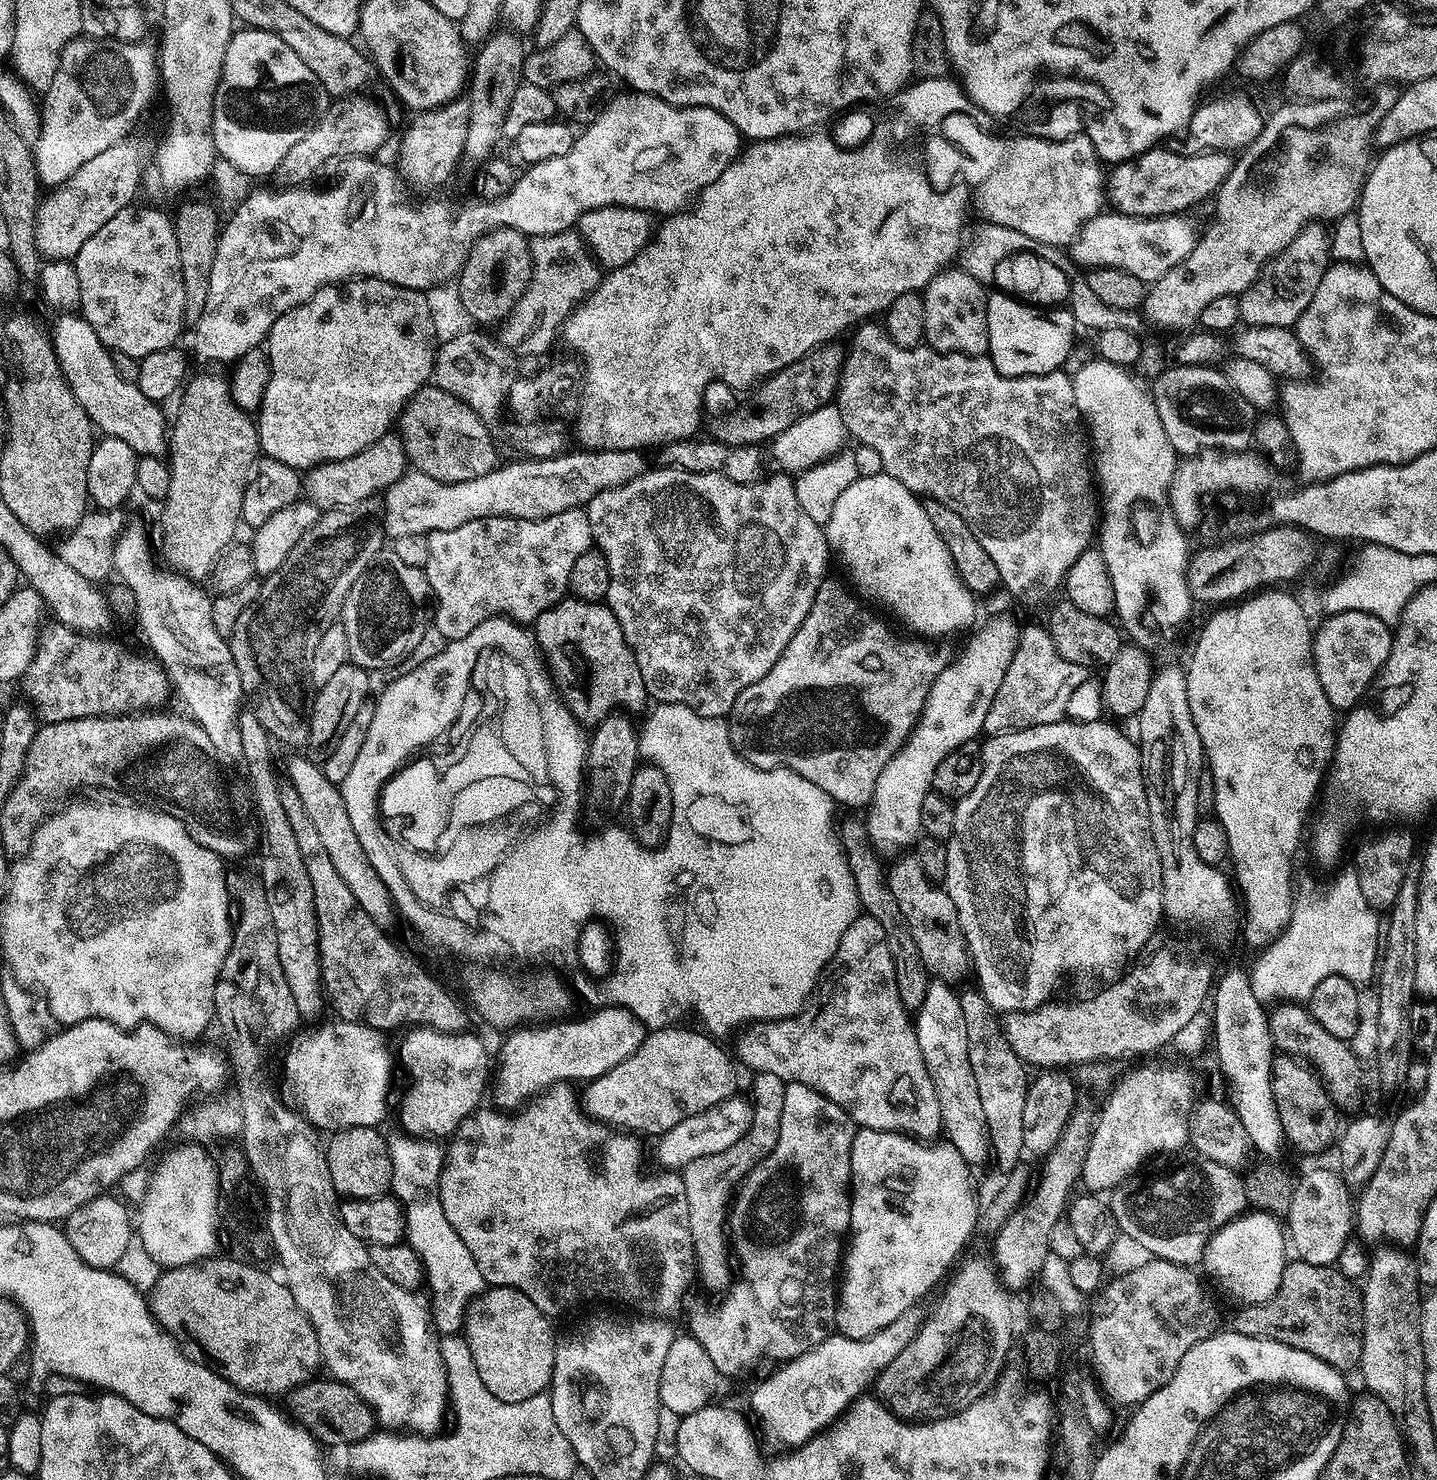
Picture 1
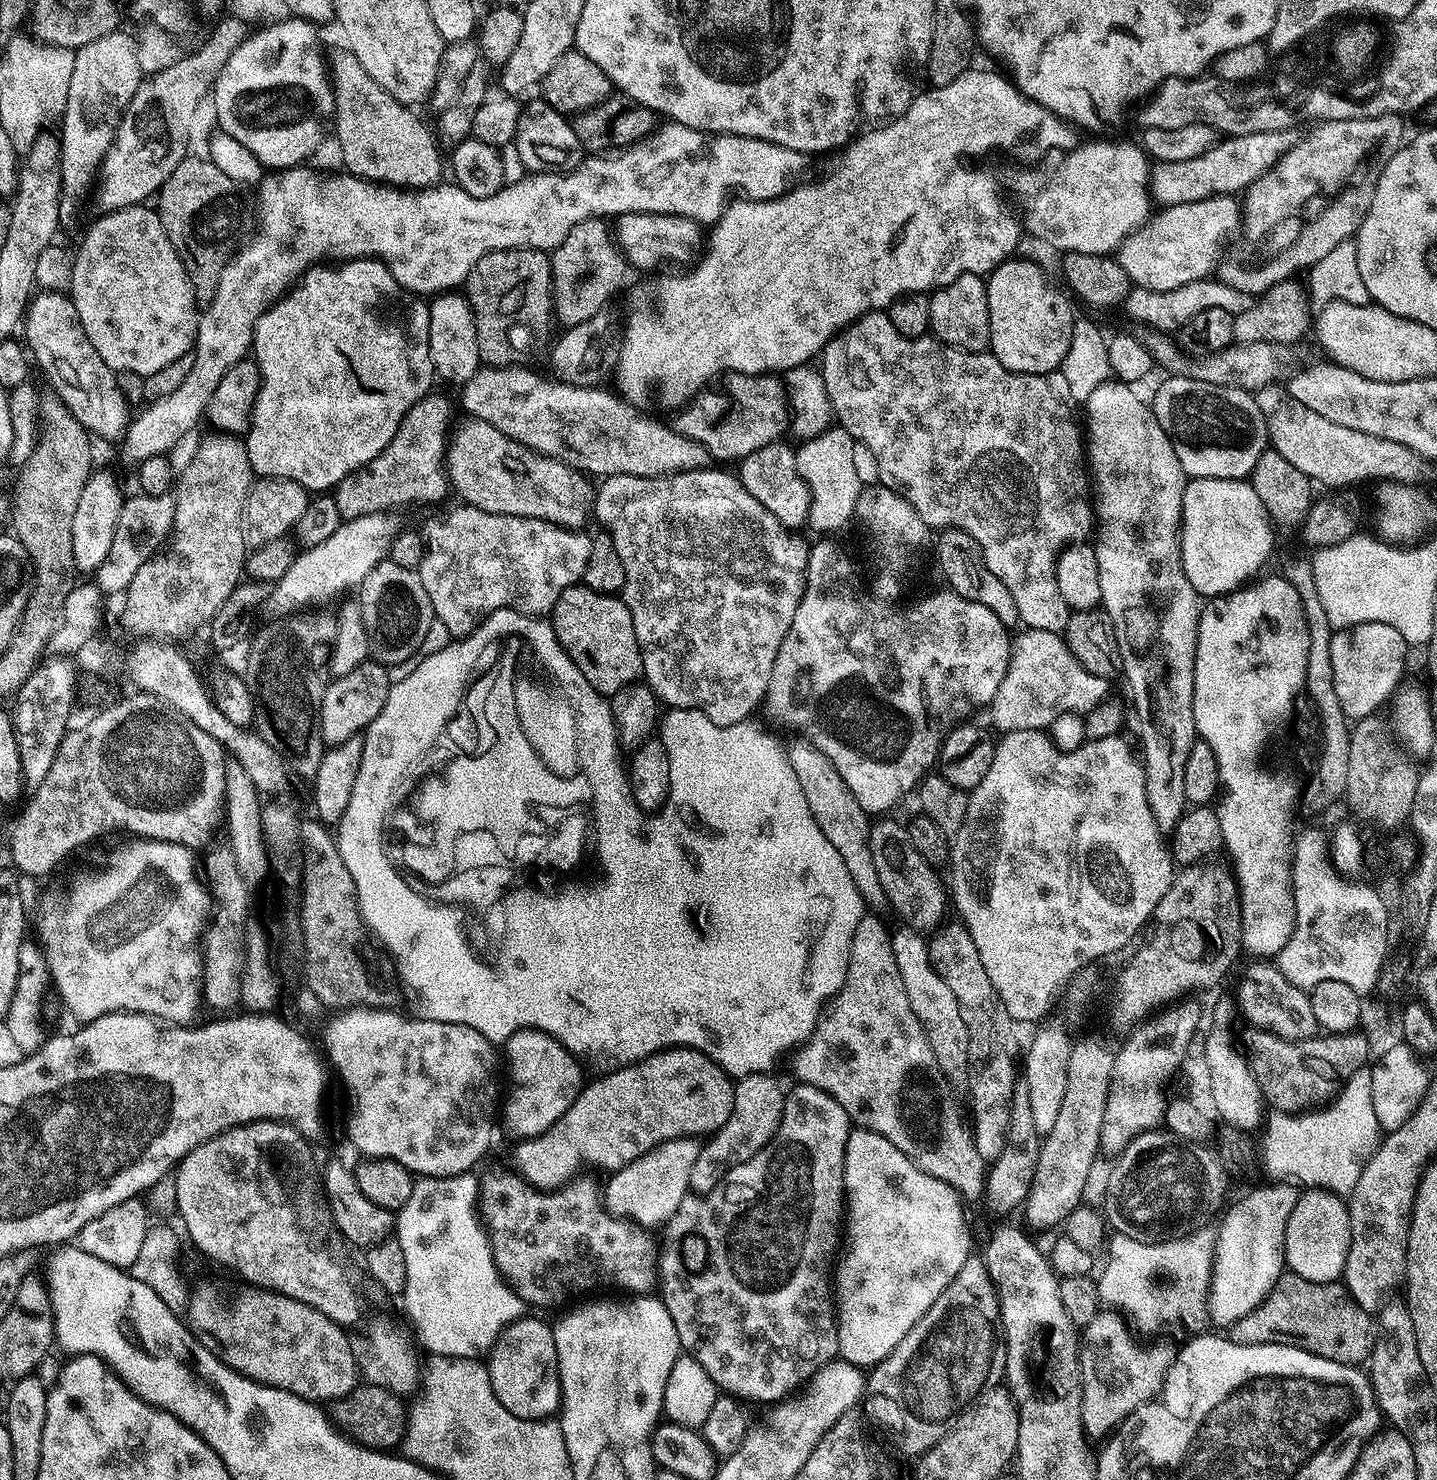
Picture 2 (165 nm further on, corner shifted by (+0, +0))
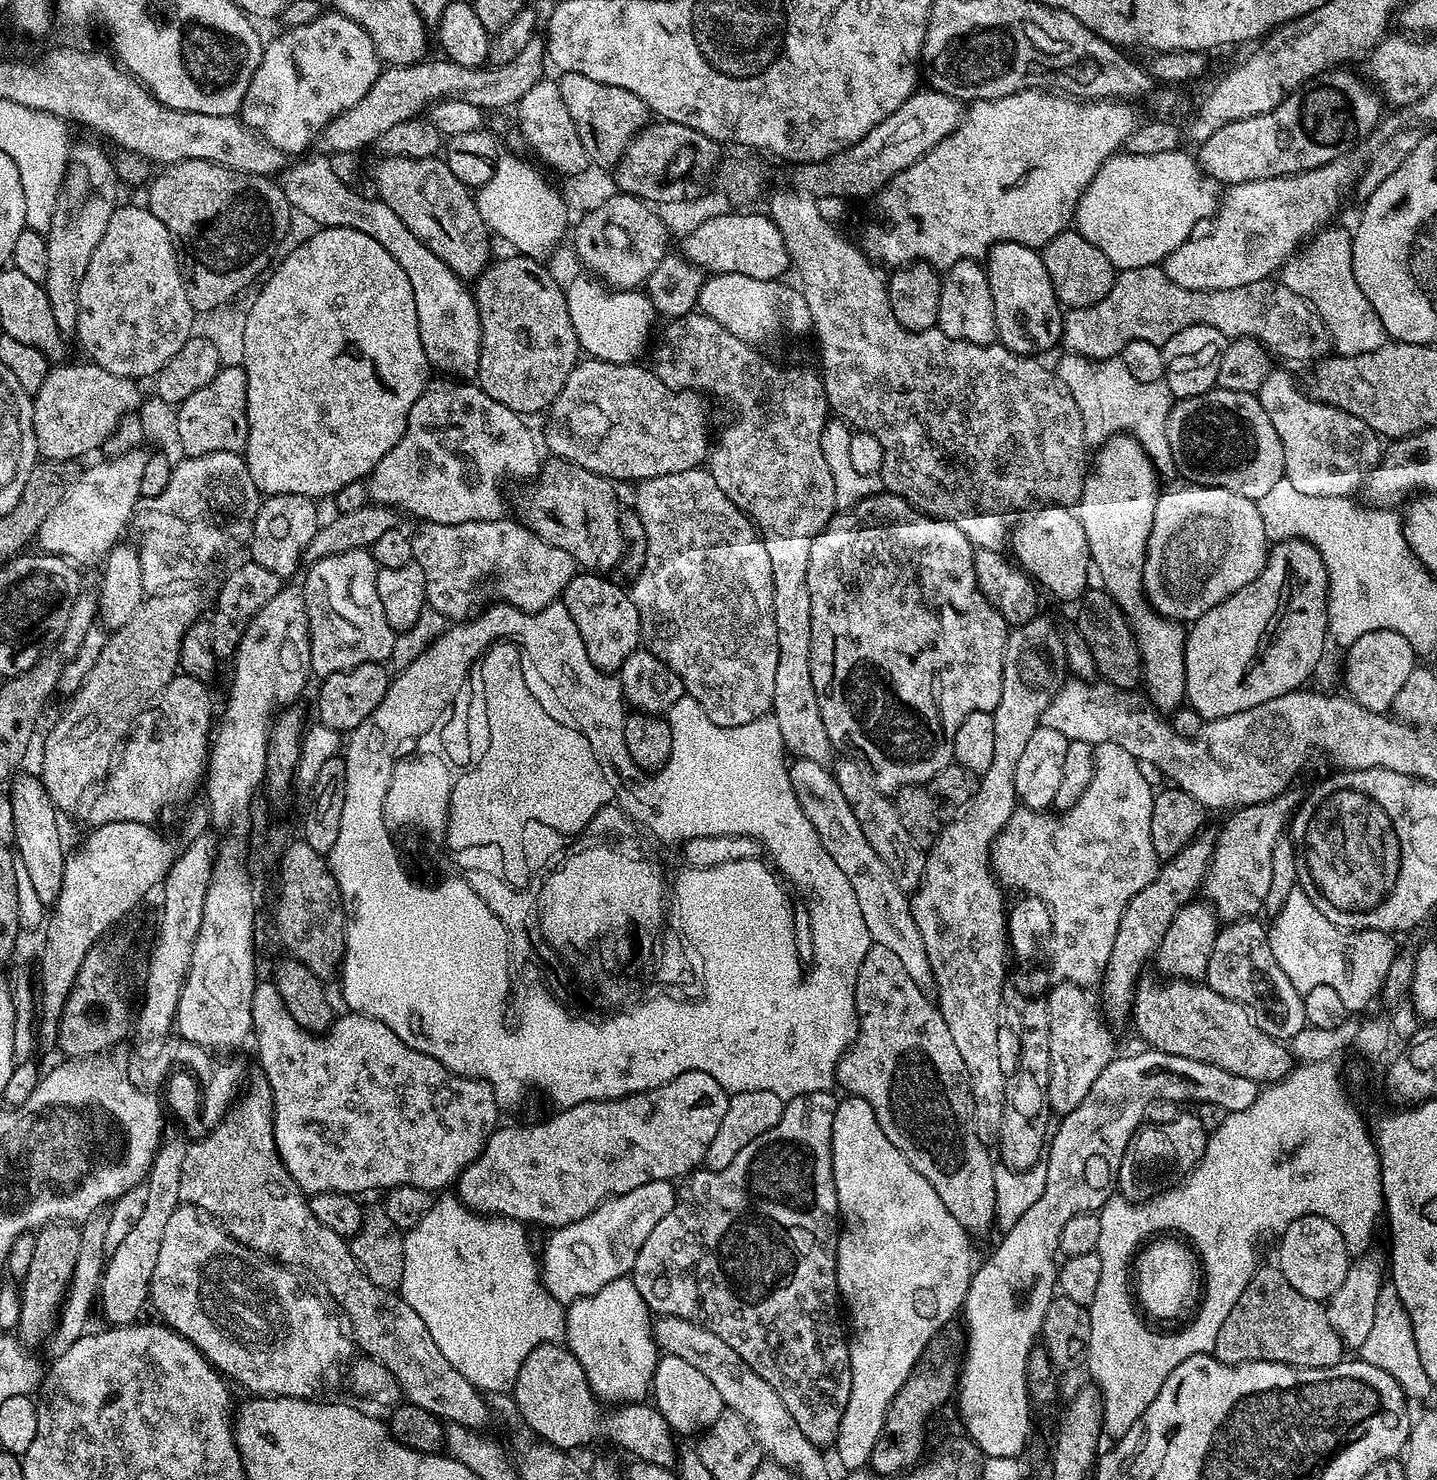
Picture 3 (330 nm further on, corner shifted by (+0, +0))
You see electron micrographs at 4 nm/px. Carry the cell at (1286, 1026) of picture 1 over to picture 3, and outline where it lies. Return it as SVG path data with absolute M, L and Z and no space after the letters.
M1249 918L1235 920L1223 925L1214 938L1214 950L1210 954L1206 983L1222 998L1230 998L1242 1005L1250 1014L1250 1018L1266 1034L1270 1034L1281 1042L1291 1042L1298 1030L1306 1027L1304 1019L1304 997L1301 992L1294 990L1290 978L1282 974L1282 966L1274 958L1274 950L1268 945L1268 928L1259 924L1259 919Z

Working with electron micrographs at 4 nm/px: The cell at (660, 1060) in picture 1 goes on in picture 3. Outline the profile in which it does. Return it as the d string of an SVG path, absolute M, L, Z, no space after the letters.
M687 1072L686 1074L678 1074L678 1078L674 1078L662 1086L651 1088L645 1092L635 1092L633 1096L624 1096L621 1100L587 1100L569 1108L560 1108L557 1111L557 1116L552 1116L549 1120L542 1121L541 1124L532 1124L529 1128L497 1127L492 1137L486 1142L482 1154L478 1154L476 1161L461 1173L458 1179L460 1201L474 1212L495 1214L528 1224L530 1222L545 1224L548 1230L555 1230L567 1224L573 1224L589 1216L595 1208L604 1203L610 1196L621 1196L630 1190L638 1190L638 1186L642 1186L651 1180L667 1180L672 1182L675 1181L675 1176L684 1178L693 1170L699 1169L704 1163L706 1146L710 1146L710 1142L714 1142L714 1134L718 1134L718 1126L722 1122L722 1114L726 1114L729 1095L718 1081L710 1078L710 1074L705 1072Z

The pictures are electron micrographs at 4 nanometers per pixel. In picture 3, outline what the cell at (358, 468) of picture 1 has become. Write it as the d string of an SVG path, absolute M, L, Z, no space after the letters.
M450 383L454 384L448 384L445 388L435 388L435 386L425 388L422 395L418 398L418 402L414 402L414 406L408 415L408 425L402 434L402 438L398 438L394 450L390 450L390 454L386 454L386 458L382 458L382 462L378 462L378 466L374 466L374 470L369 472L366 477L369 501L373 504L381 504L387 508L395 508L401 513L409 512L410 515L417 516L417 521L427 522L429 524L494 522L495 520L505 519L504 496L500 493L500 480L529 479L528 481L531 481L533 478L539 476L542 467L542 459L540 460L541 449L538 447L537 437L536 440L532 437L531 430L524 425L525 417L521 415L521 413L510 410L510 406L502 406L502 402L494 402L494 398L490 398L490 394L486 394L481 390L479 383Z

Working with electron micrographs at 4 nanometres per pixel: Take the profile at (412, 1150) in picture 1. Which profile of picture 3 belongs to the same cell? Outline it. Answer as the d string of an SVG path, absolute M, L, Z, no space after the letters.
M459 1195L444 1196L433 1199L430 1210L414 1227L407 1229L404 1237L404 1269L402 1270L402 1282L399 1286L399 1293L404 1297L404 1301L410 1306L414 1306L414 1314L426 1322L426 1330L430 1330L430 1338L434 1338L434 1346L442 1350L446 1362L462 1374L462 1378L469 1380L475 1388L479 1388L488 1394L508 1394L511 1393L512 1383L516 1381L518 1370L522 1368L522 1362L530 1354L530 1350L537 1348L540 1344L549 1342L560 1342L564 1340L564 1313L565 1305L559 1300L553 1300L548 1295L548 1289L542 1283L542 1272L538 1267L538 1256L532 1253L532 1248L528 1245L528 1236L524 1233L525 1225L518 1220L510 1220L495 1214L481 1214L472 1211L460 1201Z

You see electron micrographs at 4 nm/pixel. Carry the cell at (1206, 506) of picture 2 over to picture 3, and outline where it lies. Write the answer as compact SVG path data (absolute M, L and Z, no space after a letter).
M1183 487L1176 488L1173 492L1160 492L1148 539L1148 552L1144 555L1144 583L1152 586L1161 576L1176 591L1176 596L1184 607L1170 612L1171 619L1177 622L1195 622L1202 614L1206 614L1206 610L1218 606L1223 600L1254 582L1258 574L1262 574L1268 561L1270 541L1262 524L1257 501L1242 498L1242 494L1221 488Z

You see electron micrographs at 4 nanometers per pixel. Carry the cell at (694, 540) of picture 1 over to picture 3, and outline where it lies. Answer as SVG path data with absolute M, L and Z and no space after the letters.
M707 467L691 468L682 470L678 474L666 474L653 480L643 481L636 492L636 516L635 519L642 526L648 541L646 542L646 562L638 574L636 580L631 581L630 595L634 606L638 610L640 619L640 642L643 651L654 654L678 678L682 678L682 686L686 695L694 698L702 710L714 722L723 728L733 728L734 726L746 726L753 724L758 718L769 715L774 702L774 673L778 670L778 626L774 626L774 578L770 570L770 554L766 554L766 546L760 533L756 530L756 525L748 519L726 494L714 482L711 471Z

